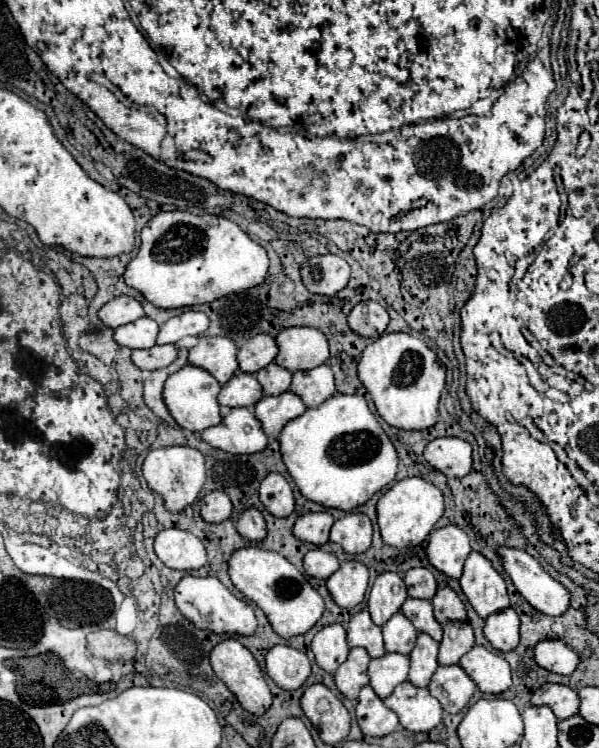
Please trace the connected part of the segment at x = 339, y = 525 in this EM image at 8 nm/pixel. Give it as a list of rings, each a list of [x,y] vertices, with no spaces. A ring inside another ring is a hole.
[[[347,512],[343,518],[335,520],[331,528],[331,542],[341,544],[347,554],[361,554],[371,546],[373,526],[367,514]]]

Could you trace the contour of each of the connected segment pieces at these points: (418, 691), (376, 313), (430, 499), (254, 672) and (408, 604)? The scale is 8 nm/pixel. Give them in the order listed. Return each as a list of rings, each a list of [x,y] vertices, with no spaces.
[[[411,682],[399,684],[389,698],[383,700],[399,716],[399,724],[411,732],[429,732],[443,720],[443,708],[427,688],[417,688]]]
[[[359,302],[347,316],[347,322],[357,334],[379,338],[389,324],[389,314],[379,302]]]
[[[421,476],[403,478],[395,482],[377,502],[377,524],[383,536],[383,542],[395,548],[411,548],[427,540],[429,532],[435,528],[443,516],[443,492],[423,480]]]
[[[237,638],[221,640],[221,642],[213,648],[213,652],[211,652],[211,656],[209,656],[209,662],[211,662],[213,672],[217,674],[217,678],[221,678],[221,680],[225,682],[225,686],[235,694],[235,698],[239,700],[239,704],[241,704],[247,712],[251,712],[251,714],[255,714],[255,716],[263,716],[263,714],[269,710],[269,706],[271,706],[271,702],[273,702],[273,694],[271,694],[269,686],[267,686],[267,682],[265,682],[265,678],[263,678],[263,672],[261,672],[257,660],[253,658],[253,654],[251,654]]]
[[[407,598],[405,604],[401,606],[401,612],[413,622],[417,632],[427,632],[435,640],[441,640],[441,624],[433,616],[433,604],[431,600],[421,600],[421,598]]]

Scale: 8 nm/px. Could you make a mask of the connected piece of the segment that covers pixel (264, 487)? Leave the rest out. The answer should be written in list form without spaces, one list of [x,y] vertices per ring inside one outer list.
[[[271,472],[263,478],[261,488],[259,488],[259,498],[263,506],[273,514],[273,516],[289,516],[295,510],[295,498],[293,498],[293,488],[281,476],[279,472]]]

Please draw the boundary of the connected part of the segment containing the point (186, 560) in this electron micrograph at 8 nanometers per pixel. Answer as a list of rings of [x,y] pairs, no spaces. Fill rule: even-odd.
[[[179,528],[161,530],[155,536],[155,554],[165,566],[177,570],[197,570],[207,562],[201,538]]]

